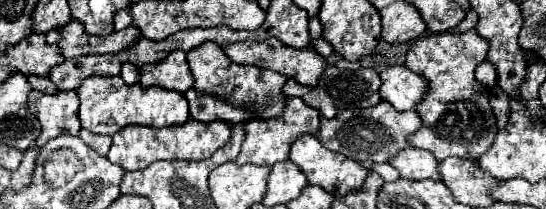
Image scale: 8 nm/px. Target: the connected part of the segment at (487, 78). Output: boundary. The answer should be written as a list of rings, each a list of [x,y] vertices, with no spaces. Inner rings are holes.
[[[483,61],[479,67],[477,67],[477,79],[479,83],[487,85],[487,87],[493,87],[495,81],[497,81],[497,71],[495,71],[495,65],[489,63],[489,61]]]

